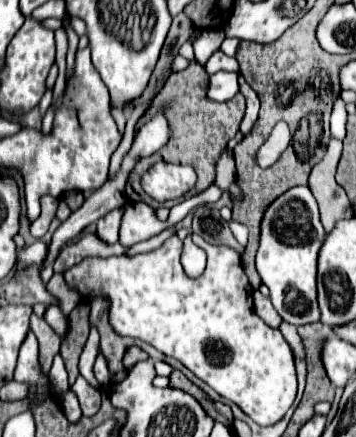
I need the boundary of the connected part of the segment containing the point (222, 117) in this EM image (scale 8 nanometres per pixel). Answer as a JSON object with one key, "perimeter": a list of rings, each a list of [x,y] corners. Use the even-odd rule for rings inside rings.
{"perimeter":[[[190,63],[188,69],[170,75],[170,79],[166,81],[164,89],[158,93],[158,97],[148,107],[148,111],[136,123],[134,133],[138,133],[138,127],[142,127],[142,123],[146,123],[146,119],[156,115],[158,111],[164,111],[168,121],[170,121],[170,125],[172,125],[172,139],[170,139],[170,143],[164,149],[160,149],[152,157],[140,159],[136,163],[136,167],[130,171],[128,183],[126,183],[126,199],[128,201],[146,201],[146,203],[152,201],[142,191],[140,179],[158,161],[192,165],[196,169],[196,173],[198,173],[198,187],[196,187],[198,193],[202,193],[204,189],[208,189],[212,185],[212,181],[216,177],[218,155],[222,155],[222,151],[226,149],[228,141],[236,135],[236,131],[240,131],[240,121],[244,117],[246,105],[244,105],[244,97],[242,95],[238,95],[236,99],[230,99],[226,103],[214,103],[212,99],[208,99],[206,87],[208,87],[208,73],[204,71],[202,65]]]}

